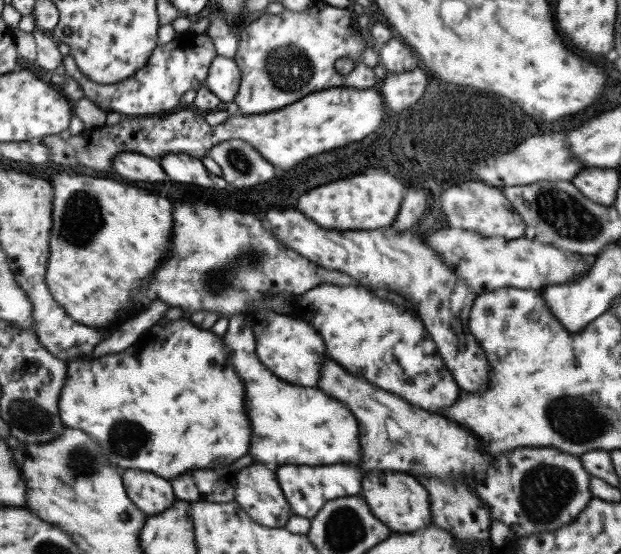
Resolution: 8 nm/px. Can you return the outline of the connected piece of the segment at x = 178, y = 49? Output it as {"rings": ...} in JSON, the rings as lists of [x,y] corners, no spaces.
{"rings":[[[185,32],[177,34],[169,44],[158,46],[149,64],[138,70],[134,77],[116,84],[105,85],[90,80],[71,54],[64,57],[63,65],[66,73],[82,88],[84,97],[91,99],[105,112],[118,112],[125,117],[158,116],[170,113],[172,108],[181,104],[189,90],[205,87],[211,64],[218,55],[214,39],[209,34]]]}

